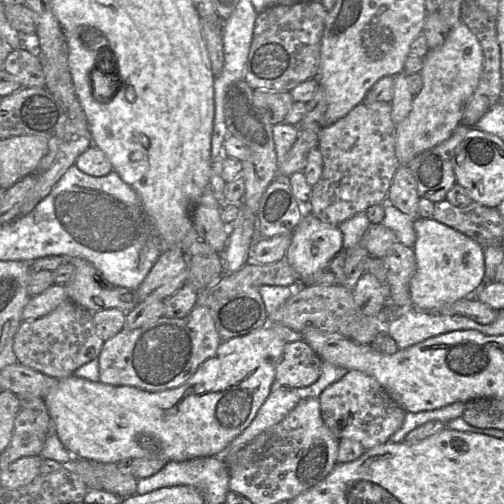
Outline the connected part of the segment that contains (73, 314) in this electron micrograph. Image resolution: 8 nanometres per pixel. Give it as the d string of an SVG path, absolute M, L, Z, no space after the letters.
M68 299L46 316L22 321L13 339L13 352L18 363L59 380L97 359L103 344L96 333L93 313Z

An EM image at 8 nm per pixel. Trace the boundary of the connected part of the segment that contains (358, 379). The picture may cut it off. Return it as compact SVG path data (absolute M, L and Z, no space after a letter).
M359 370L348 371L326 388L319 402L323 421L333 435L358 441L366 450L386 443L401 428L406 414L375 378Z

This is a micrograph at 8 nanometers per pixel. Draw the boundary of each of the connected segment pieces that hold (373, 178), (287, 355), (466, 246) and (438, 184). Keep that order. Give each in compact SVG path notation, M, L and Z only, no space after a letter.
M362 102L355 106L347 115L345 115L335 123L325 126L323 128L323 130L320 133L318 142L318 148L322 154L323 171L319 181L312 187L311 199L308 202L307 207L304 207L305 214L310 213L324 223L339 226L344 221L348 220L354 215L366 212L373 205L381 204L386 201L394 175L400 167L400 163L395 153L397 124L393 121L391 113L391 102Z
M306 341L288 342L276 366L275 381L293 388L309 386L319 378L322 362Z
M416 217L413 226L416 234L413 251L417 269L410 282L412 307L433 311L474 295L484 285L484 250L477 242L433 218Z
M460 124L444 142L418 154L409 164L419 197L434 203L446 200L449 190L457 183L454 155L471 127Z

